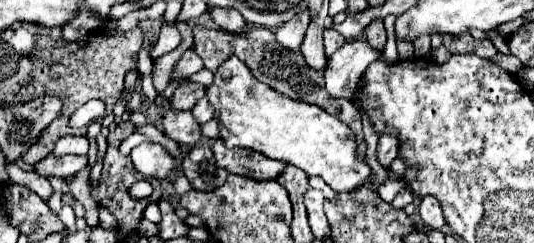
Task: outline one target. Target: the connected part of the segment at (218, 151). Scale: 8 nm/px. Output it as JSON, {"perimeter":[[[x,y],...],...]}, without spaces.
{"perimeter":[[[217,138],[213,142],[213,156],[217,166],[225,168],[231,174],[239,174],[239,176],[247,176],[253,180],[275,180],[281,170],[285,168],[285,164],[281,164],[281,160],[271,160],[265,158],[259,152],[253,150],[243,150],[243,148],[225,148],[225,144]]]}

